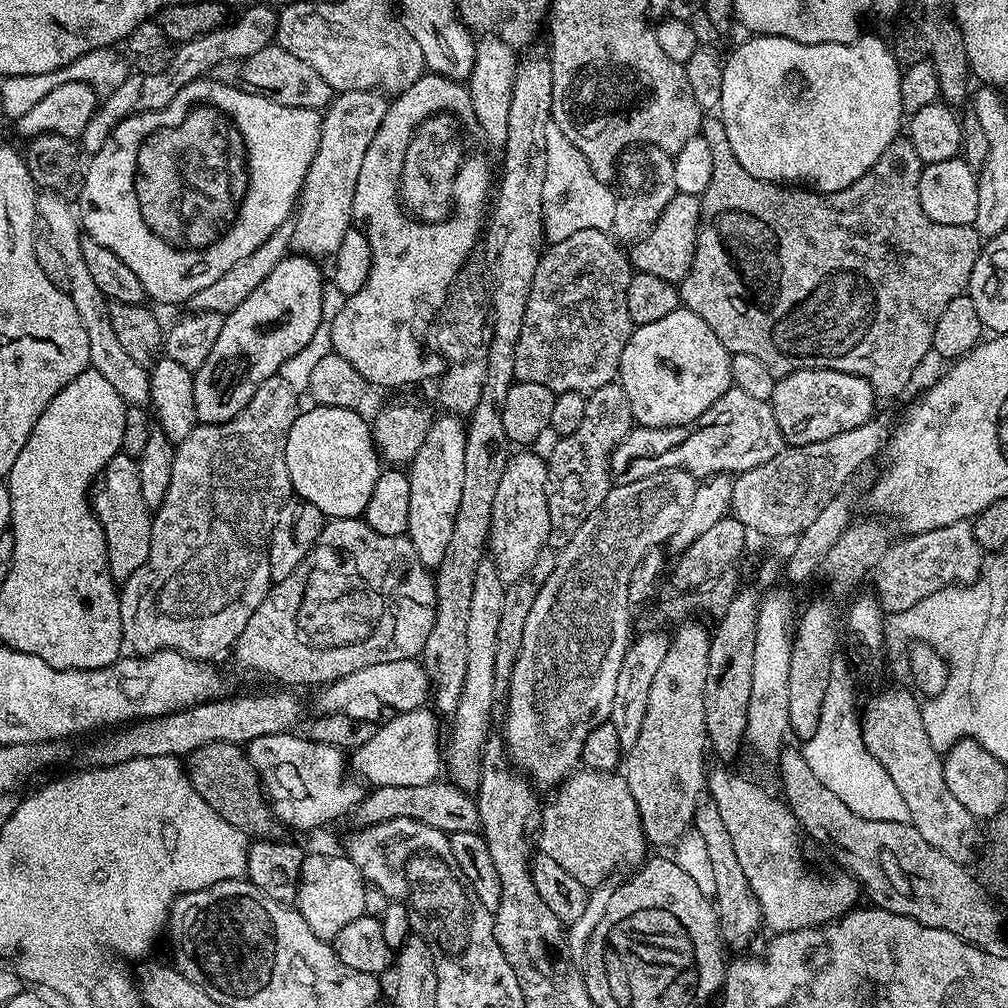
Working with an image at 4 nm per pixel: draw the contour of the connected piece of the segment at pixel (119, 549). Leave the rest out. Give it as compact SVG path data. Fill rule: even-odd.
M118 454L100 473L90 503L106 538L106 554L113 580L123 582L150 558L150 530L153 513L142 499L142 485L138 479L138 466L131 456Z

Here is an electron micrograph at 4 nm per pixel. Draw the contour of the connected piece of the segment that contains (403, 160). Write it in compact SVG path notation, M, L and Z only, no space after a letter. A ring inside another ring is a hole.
M425 74L418 78L418 82L414 82L414 86L410 86L405 92L399 93L389 103L386 118L382 118L382 126L378 126L378 134L374 134L374 142L370 142L370 150L366 150L366 158L362 158L362 170L358 174L358 186L354 186L352 215L362 225L364 236L368 239L370 254L372 255L370 274L366 278L366 286L362 286L362 290L358 290L358 294L345 299L342 310L338 310L338 314L332 323L332 351L337 352L342 358L346 358L346 362L350 362L350 366L354 366L354 370L358 370L358 374L362 374L362 378L367 380L369 385L376 387L377 384L380 388L404 388L407 384L416 384L419 380L426 379L427 376L436 378L441 375L442 368L437 357L429 354L421 341L421 345L416 341L416 332L412 329L412 315L416 312L416 303L419 300L443 301L444 297L448 295L449 284L454 282L454 278L460 273L462 266L468 263L470 257L475 253L472 251L475 248L477 251L478 241L482 236L482 213L490 200L487 154L489 155L478 139L474 106L470 102L470 94L461 81L435 74Z

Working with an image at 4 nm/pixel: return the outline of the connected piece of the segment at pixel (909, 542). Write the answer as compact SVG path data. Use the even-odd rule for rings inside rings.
M969 521L954 522L938 530L908 534L903 538L905 540L897 539L893 542L886 554L882 554L882 562L874 572L874 595L885 613L905 612L938 590L967 586L980 577L982 550L974 538L974 530Z

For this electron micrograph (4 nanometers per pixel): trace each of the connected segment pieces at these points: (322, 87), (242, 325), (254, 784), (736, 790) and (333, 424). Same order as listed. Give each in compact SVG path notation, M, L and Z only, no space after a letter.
M275 42L267 44L258 54L250 54L240 65L240 78L245 89L257 92L259 96L270 98L270 102L278 102L278 106L305 108L320 112L327 109L334 99L330 82L318 74L302 58L294 58L290 50L286 50Z
M289 254L284 257L270 275L257 286L254 291L240 305L228 313L222 322L222 331L218 334L206 362L195 369L192 381L194 382L194 410L196 419L202 424L225 424L230 422L254 398L254 390L266 382L266 378L279 373L282 362L286 358L294 358L310 338L314 338L314 330L324 320L322 318L322 298L326 287L326 276L320 273L315 259L299 254Z
M216 742L199 747L186 758L185 771L202 800L240 833L254 840L271 839L278 834L279 820L272 812L260 776L241 745Z
M716 766L707 773L706 792L711 803L718 806L718 814L722 814L722 822L730 838L734 841L734 854L738 854L738 863L742 866L742 874L746 874L746 882L757 899L760 907L760 919L769 933L793 932L803 928L814 928L822 924L830 924L847 912L857 907L858 899L862 896L861 885L855 877L843 870L836 870L829 880L819 880L808 873L808 864L804 861L804 852L800 849L802 829L795 815L783 799L770 796L764 789L759 788L752 780L744 776L735 776L731 767Z
M312 406L309 409L309 412L301 411L297 415L286 438L286 470L290 474L292 491L299 499L318 506L318 510L324 513L325 517L338 520L351 516L363 517L366 502L370 502L370 494L374 490L374 482L378 482L382 471L382 457L376 451L376 443L372 440L369 421L364 421L355 408Z

